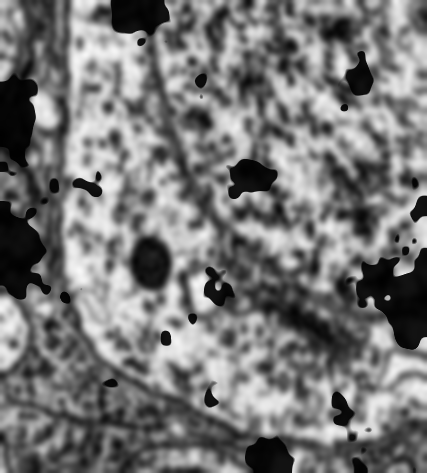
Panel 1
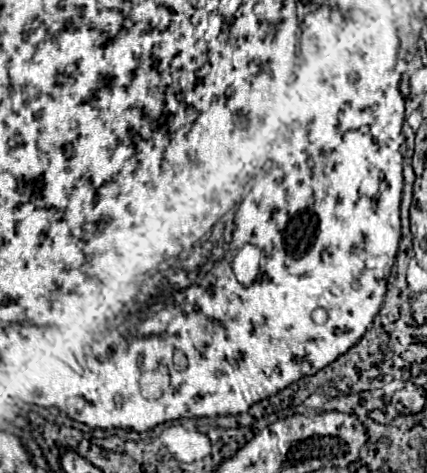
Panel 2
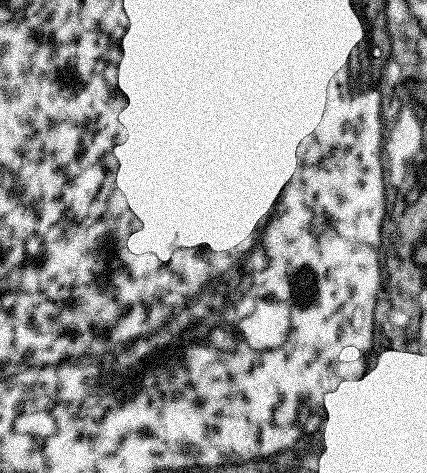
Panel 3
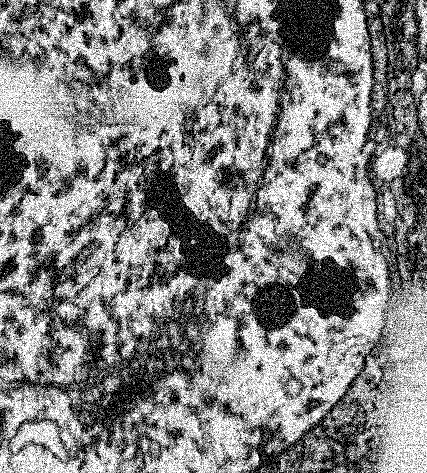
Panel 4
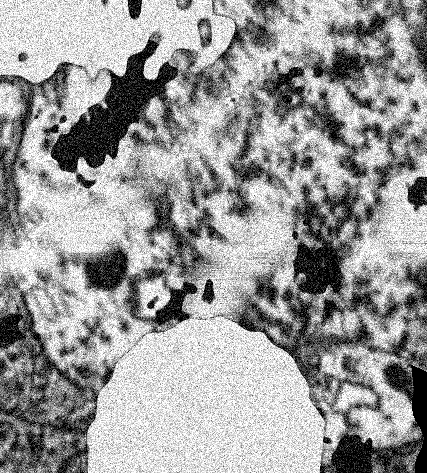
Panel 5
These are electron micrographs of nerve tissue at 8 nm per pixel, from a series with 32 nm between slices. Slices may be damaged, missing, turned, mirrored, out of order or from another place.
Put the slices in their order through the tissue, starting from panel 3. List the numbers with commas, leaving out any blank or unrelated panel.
3, 5, 1, 4, 2

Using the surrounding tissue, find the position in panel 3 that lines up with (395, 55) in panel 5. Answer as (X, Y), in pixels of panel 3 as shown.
(18, 69)

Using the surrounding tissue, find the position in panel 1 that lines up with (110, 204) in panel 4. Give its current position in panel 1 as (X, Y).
(301, 109)

